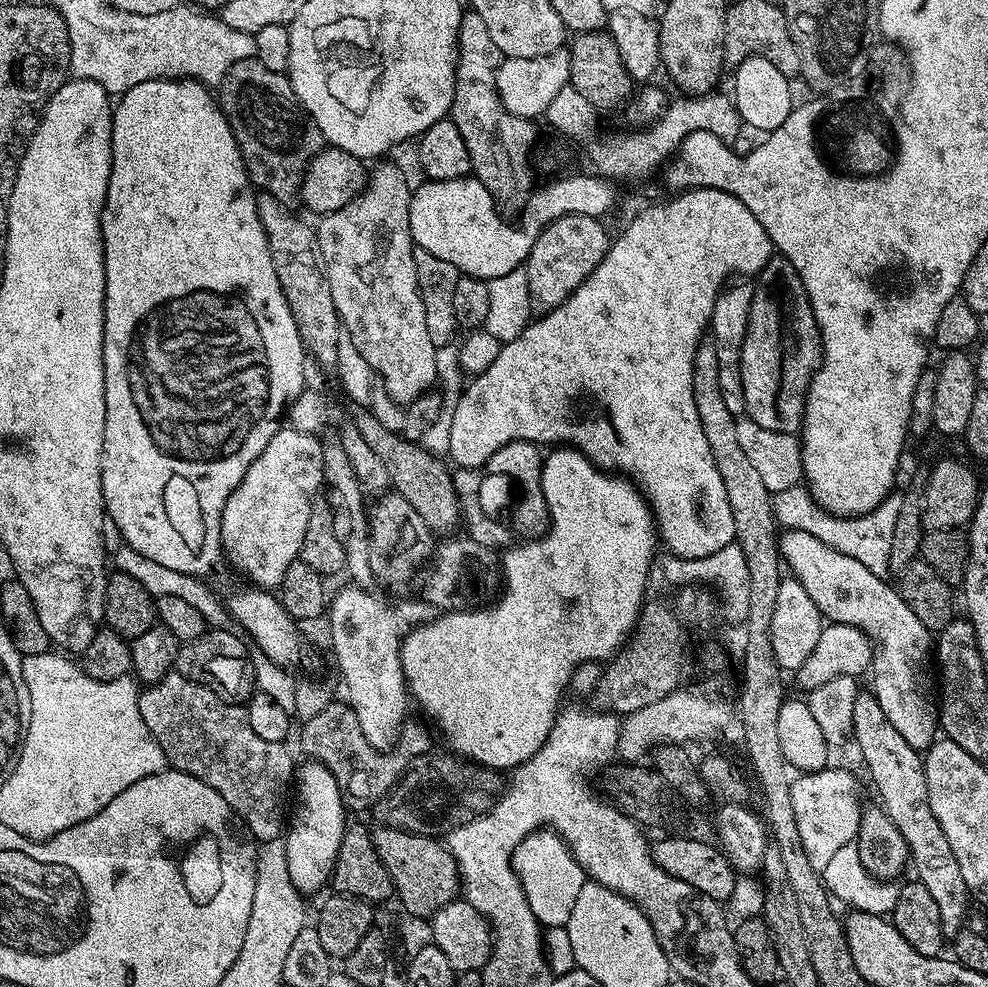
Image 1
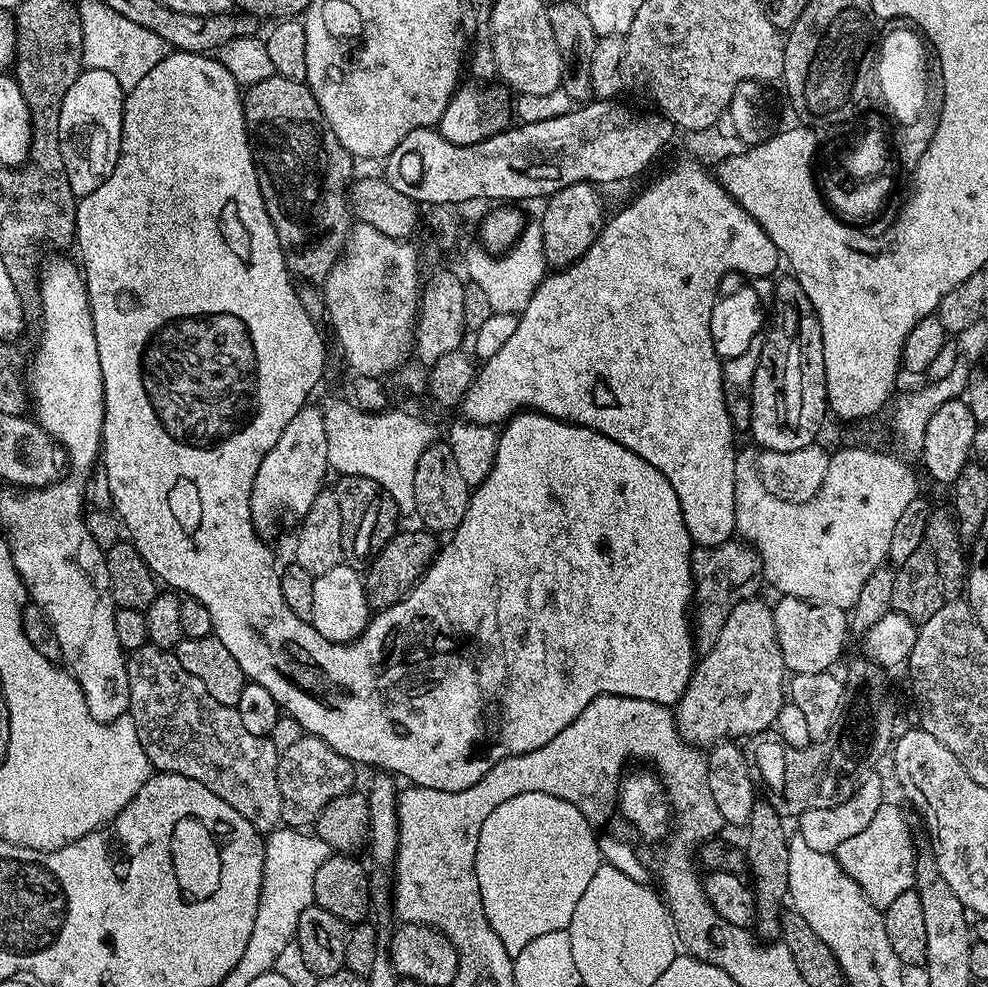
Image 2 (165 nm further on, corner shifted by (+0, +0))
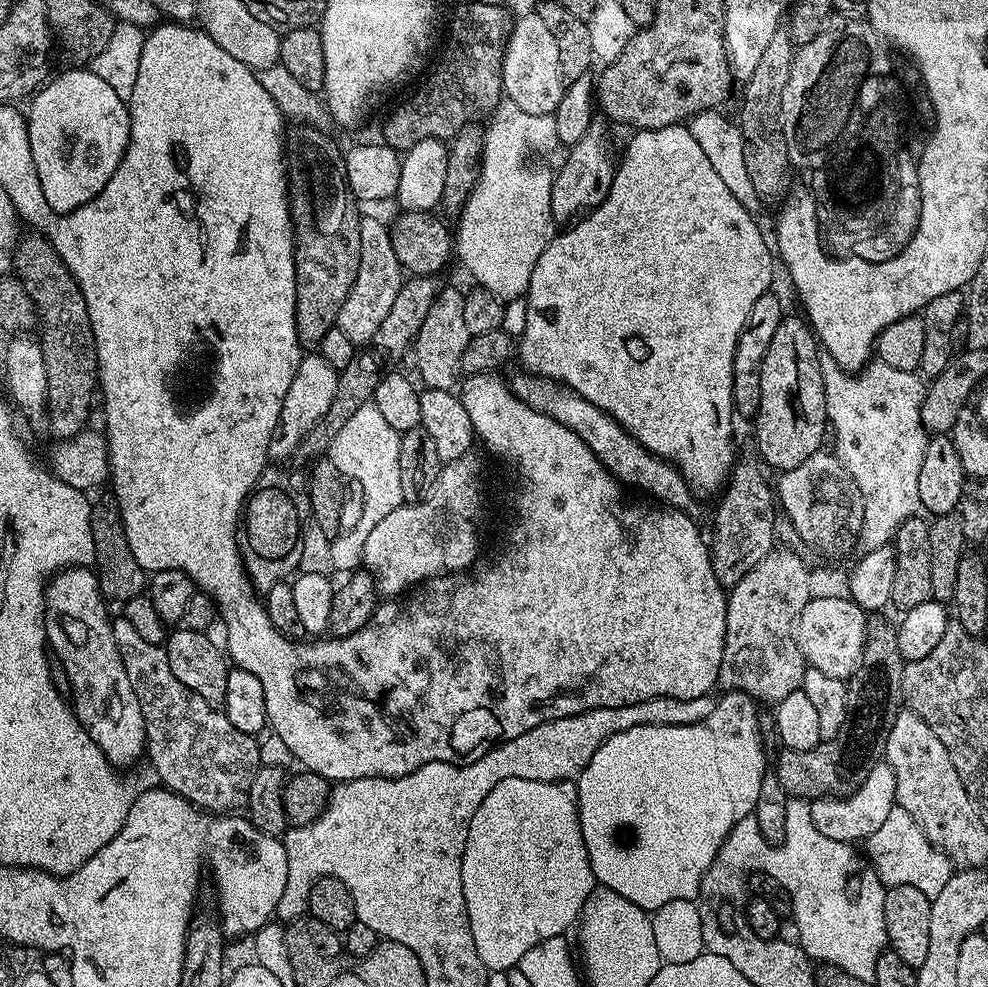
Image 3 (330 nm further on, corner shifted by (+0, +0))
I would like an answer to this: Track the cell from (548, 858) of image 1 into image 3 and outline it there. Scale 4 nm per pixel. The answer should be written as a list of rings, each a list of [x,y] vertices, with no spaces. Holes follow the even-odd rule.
[[[507,776],[500,783],[494,784],[490,791],[485,793],[482,805],[476,808],[472,817],[469,817],[467,838],[463,841],[461,849],[460,869],[462,870],[463,900],[466,902],[471,938],[474,940],[479,960],[483,962],[485,968],[489,971],[511,971],[514,967],[517,967],[519,960],[532,946],[536,946],[536,944],[540,944],[540,942],[548,940],[548,938],[565,935],[568,932],[567,929],[571,925],[573,927],[579,919],[587,898],[596,886],[593,878],[593,868],[590,866],[589,856],[586,854],[585,840],[581,834],[575,783],[563,780],[548,783],[542,782],[537,777]]]

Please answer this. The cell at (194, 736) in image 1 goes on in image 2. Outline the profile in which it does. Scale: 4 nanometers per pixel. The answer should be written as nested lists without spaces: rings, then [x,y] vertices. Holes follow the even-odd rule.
[[[147,643],[127,653],[126,663],[130,686],[127,715],[138,730],[138,742],[146,750],[149,765],[156,772],[182,774],[202,782],[261,834],[281,827],[286,805],[282,790],[278,790],[280,753],[272,739],[250,734],[235,708],[214,702],[210,690],[194,674],[182,670],[175,651]]]

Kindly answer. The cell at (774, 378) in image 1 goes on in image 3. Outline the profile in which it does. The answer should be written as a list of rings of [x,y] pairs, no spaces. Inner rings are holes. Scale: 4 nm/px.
[[[785,315],[781,320],[778,330],[774,330],[774,339],[770,342],[770,350],[766,350],[766,358],[762,362],[762,398],[760,408],[754,417],[756,423],[756,444],[760,447],[759,459],[769,469],[776,468],[780,472],[790,470],[794,466],[802,466],[806,458],[810,458],[815,452],[821,451],[824,440],[824,432],[829,431],[828,411],[826,410],[826,390],[824,379],[820,369],[820,357],[822,349],[803,315]]]

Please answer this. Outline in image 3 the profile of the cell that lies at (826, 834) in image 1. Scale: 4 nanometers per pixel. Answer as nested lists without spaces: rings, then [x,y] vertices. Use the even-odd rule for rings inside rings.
[[[886,762],[873,766],[870,774],[853,792],[847,794],[829,794],[810,803],[810,818],[814,826],[818,826],[826,838],[834,838],[834,842],[855,845],[856,840],[867,842],[874,830],[882,827],[882,821],[890,815],[890,810],[897,807],[896,779],[894,770]]]

